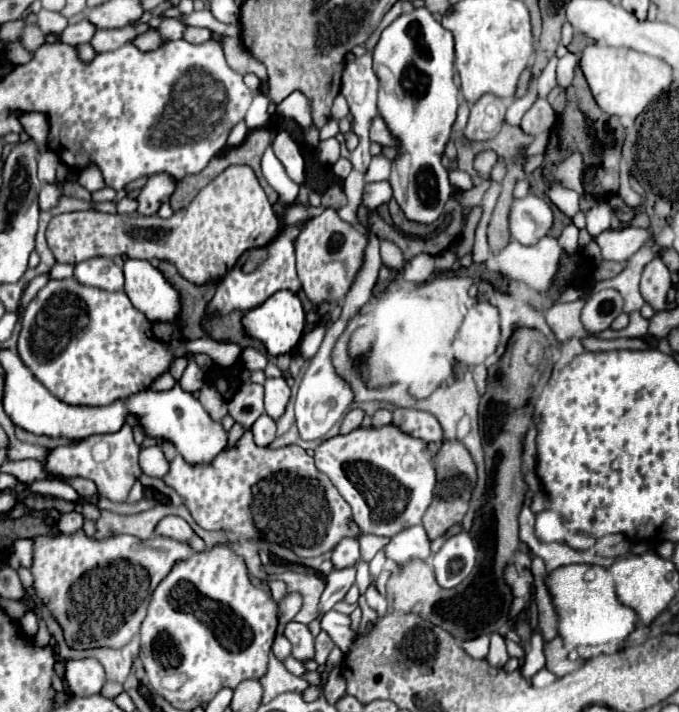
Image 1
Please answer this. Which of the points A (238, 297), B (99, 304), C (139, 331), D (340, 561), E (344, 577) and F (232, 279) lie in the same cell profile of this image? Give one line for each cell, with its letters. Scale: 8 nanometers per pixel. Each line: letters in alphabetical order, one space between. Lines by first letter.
A F
B C
D
E

